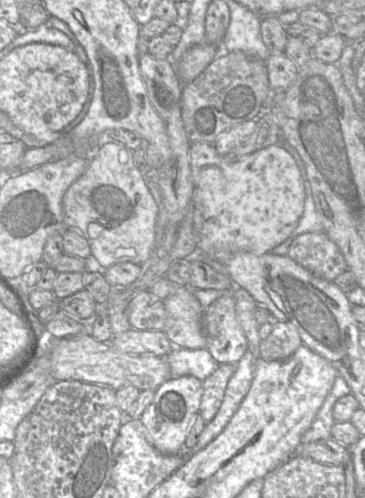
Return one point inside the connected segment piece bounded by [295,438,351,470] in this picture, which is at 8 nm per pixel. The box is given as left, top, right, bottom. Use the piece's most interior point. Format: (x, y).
(328, 451)

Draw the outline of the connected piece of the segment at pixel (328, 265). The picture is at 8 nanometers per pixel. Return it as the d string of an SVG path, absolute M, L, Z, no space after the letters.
M325 232L298 235L291 242L287 256L313 275L329 282L348 269L342 252Z

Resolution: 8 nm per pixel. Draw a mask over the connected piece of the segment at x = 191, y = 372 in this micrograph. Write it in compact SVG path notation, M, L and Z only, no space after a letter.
M175 347L167 356L172 378L193 376L202 383L208 378L218 364L206 348L188 350Z

